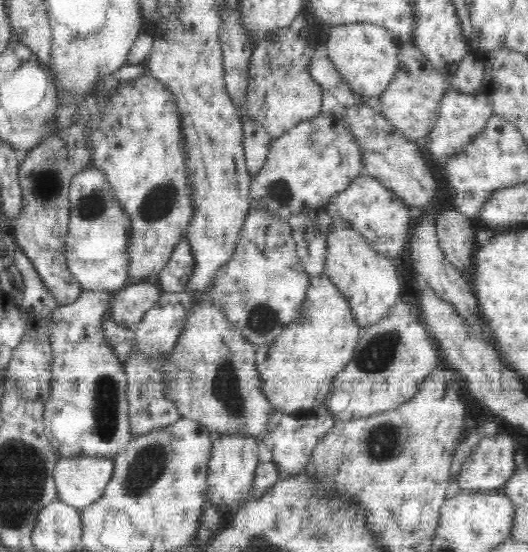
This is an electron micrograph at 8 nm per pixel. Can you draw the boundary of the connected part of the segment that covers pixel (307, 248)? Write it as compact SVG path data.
M307 210L293 215L288 221L295 242L296 254L310 278L324 273L327 251L327 235L332 225L332 211Z

